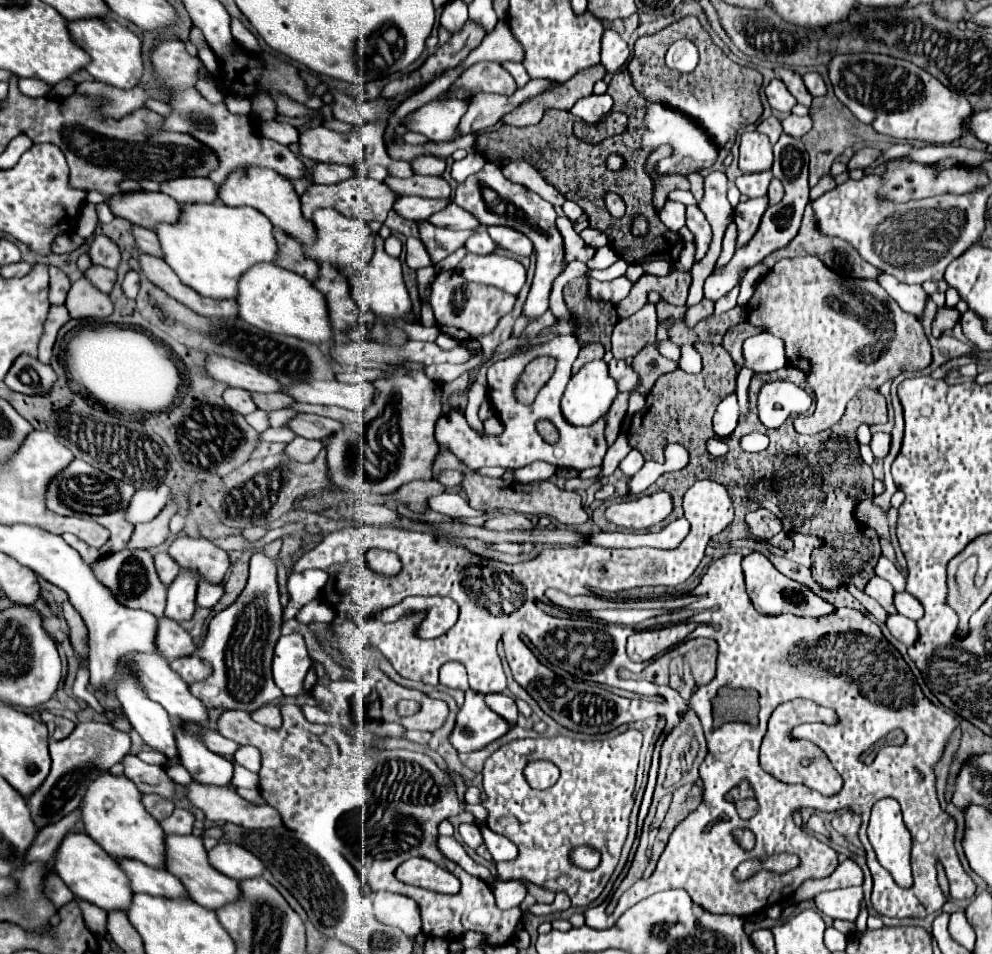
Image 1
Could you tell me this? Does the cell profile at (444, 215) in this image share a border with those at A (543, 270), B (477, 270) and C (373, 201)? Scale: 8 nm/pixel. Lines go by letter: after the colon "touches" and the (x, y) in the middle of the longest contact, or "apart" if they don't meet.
A: touches (467, 211)
B: apart
C: apart

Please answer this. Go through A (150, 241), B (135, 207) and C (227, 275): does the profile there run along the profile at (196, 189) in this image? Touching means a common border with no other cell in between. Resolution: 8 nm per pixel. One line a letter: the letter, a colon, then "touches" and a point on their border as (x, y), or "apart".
A: apart
B: touches (170, 196)
C: touches (199, 202)

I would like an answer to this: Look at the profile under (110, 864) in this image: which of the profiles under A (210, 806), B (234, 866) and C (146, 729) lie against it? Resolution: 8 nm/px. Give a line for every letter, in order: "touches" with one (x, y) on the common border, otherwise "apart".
A: apart
B: apart
C: apart

